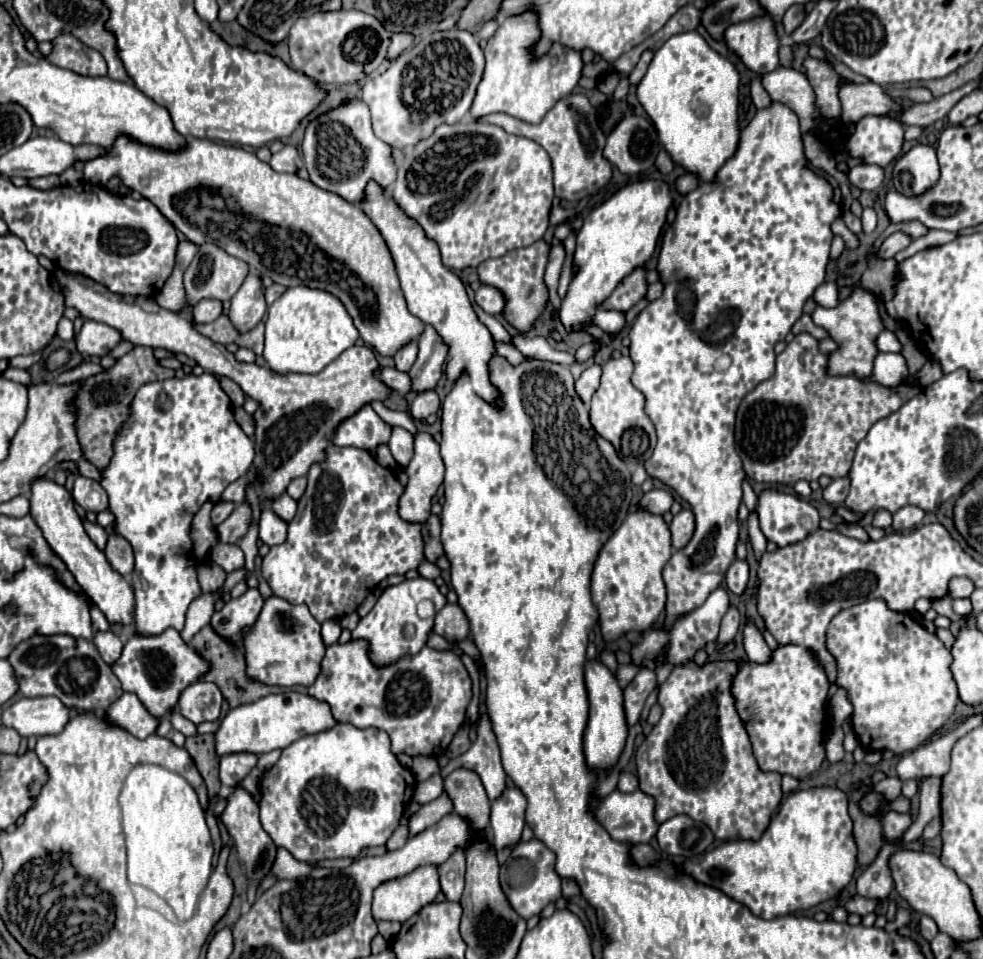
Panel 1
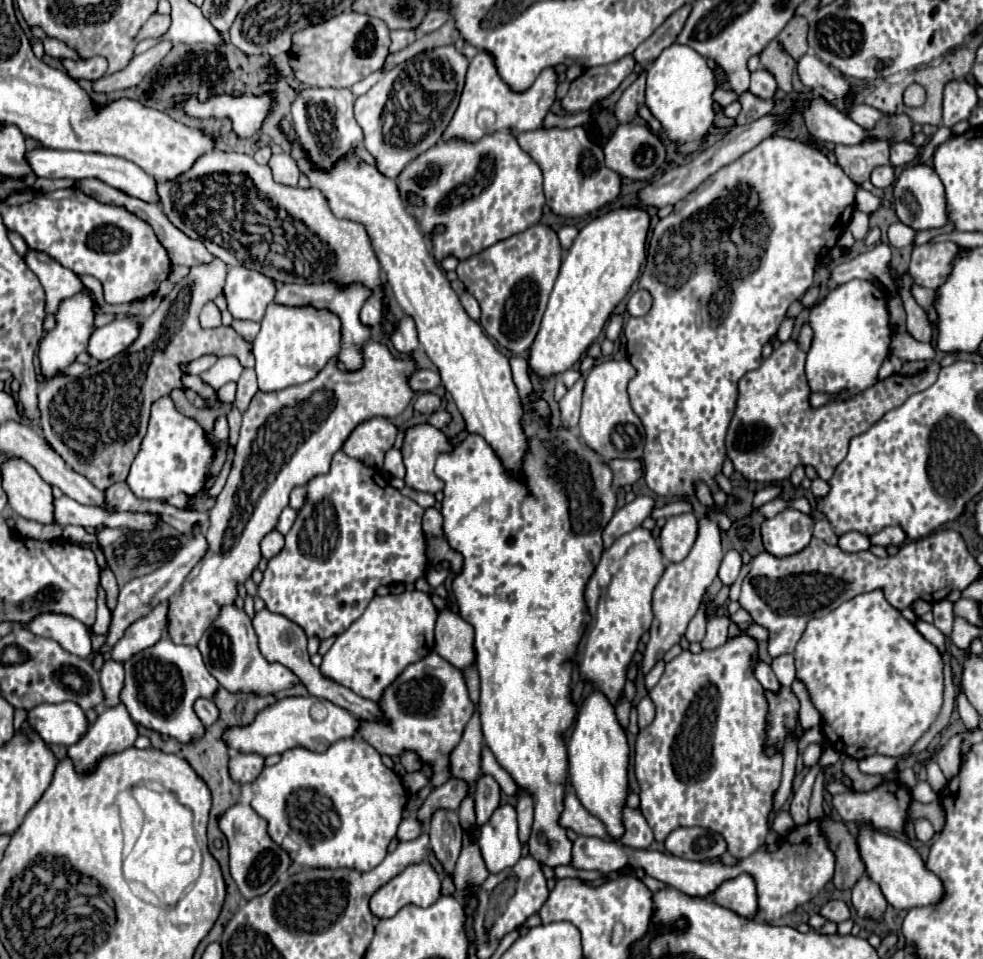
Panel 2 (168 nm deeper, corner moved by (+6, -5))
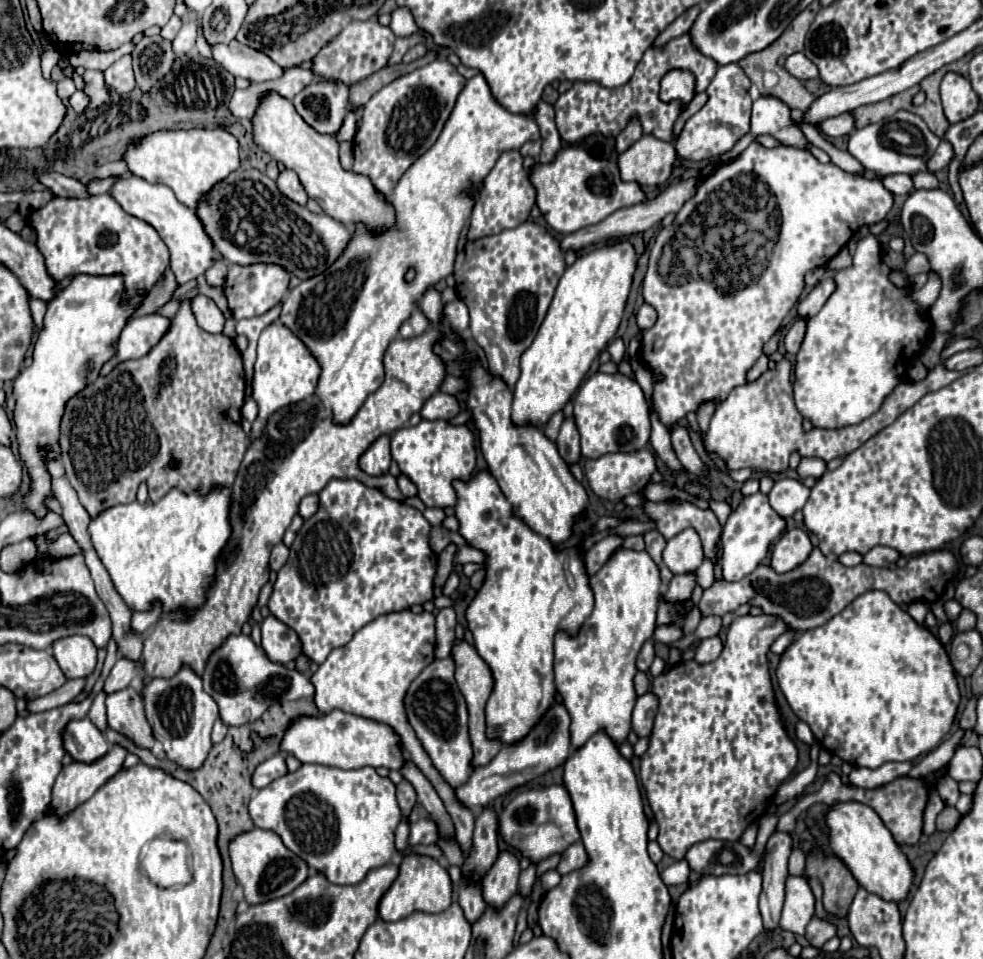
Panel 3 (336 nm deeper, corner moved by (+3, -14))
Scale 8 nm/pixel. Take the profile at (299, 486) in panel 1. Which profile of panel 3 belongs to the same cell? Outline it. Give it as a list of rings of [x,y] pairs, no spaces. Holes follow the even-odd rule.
[[[309,494],[309,496],[305,496],[303,500],[301,500],[301,504],[299,504],[299,516],[301,518],[311,518],[313,514],[315,514],[315,510],[317,510],[317,504],[319,504],[319,496],[317,494]]]

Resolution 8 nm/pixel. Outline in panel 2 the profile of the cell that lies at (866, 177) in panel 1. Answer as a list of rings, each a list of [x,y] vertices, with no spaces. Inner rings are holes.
[[[886,165],[886,167],[876,167],[876,169],[872,171],[870,179],[872,179],[874,187],[886,189],[886,187],[890,187],[890,185],[896,181],[896,175],[894,175],[894,173],[896,173],[896,171],[894,171],[894,167],[890,167],[890,165]]]

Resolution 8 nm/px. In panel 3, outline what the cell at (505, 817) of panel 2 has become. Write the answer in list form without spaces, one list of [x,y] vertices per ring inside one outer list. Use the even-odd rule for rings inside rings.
[[[501,850],[495,866],[487,870],[487,878],[483,878],[483,898],[489,906],[503,906],[519,888],[519,858],[511,850]]]

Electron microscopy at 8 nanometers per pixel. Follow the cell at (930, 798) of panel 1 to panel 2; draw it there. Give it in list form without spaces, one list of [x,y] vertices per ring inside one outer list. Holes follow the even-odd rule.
[[[864,875],[852,889],[852,907],[858,917],[868,917],[868,919],[880,921],[884,917],[888,903],[886,903],[880,887]]]

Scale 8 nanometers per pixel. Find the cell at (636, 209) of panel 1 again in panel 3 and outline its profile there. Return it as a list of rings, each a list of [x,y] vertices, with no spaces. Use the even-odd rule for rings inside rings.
[[[625,238],[585,252],[573,266],[567,266],[533,344],[521,356],[521,376],[513,392],[515,424],[545,426],[573,396],[595,356],[615,336],[635,272],[637,252]]]

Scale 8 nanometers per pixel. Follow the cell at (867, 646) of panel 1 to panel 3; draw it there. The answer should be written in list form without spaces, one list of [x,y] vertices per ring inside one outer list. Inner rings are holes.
[[[871,590],[867,594],[861,594],[859,598],[855,598],[855,602],[851,602],[843,612],[839,612],[827,624],[823,624],[815,630],[807,630],[801,636],[797,636],[795,642],[781,656],[781,662],[777,668],[777,680],[779,680],[779,686],[781,686],[789,706],[793,708],[793,712],[797,714],[799,720],[809,724],[817,742],[831,754],[843,758],[845,762],[849,762],[853,766],[865,766],[865,768],[879,768],[885,762],[915,760],[921,754],[927,754],[929,750],[939,746],[939,742],[943,742],[943,738],[949,734],[955,714],[957,714],[957,706],[959,706],[959,686],[957,686],[953,666],[949,662],[949,656],[947,656],[943,644],[925,626],[919,626],[907,612],[903,612],[895,602],[891,602],[889,594],[883,590]]]

